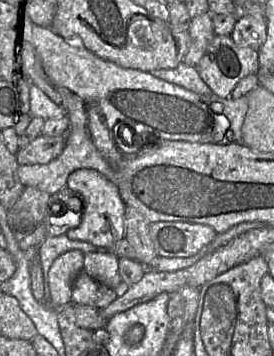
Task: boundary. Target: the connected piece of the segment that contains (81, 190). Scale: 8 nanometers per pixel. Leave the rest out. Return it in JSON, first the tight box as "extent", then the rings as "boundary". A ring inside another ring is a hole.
{"extent":[67,169,125,251],"boundary":[[[79,169],[70,174],[67,187],[82,202],[82,215],[79,225],[68,230],[71,240],[93,244],[99,250],[110,251],[115,244],[125,237],[125,207],[118,188],[99,172],[92,169]]]}

